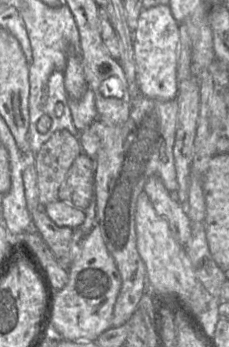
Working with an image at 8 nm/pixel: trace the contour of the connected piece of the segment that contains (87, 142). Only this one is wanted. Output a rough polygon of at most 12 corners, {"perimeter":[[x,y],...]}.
{"perimeter":[[138,93],[126,122],[79,131],[95,218],[121,281],[111,327],[148,293],[136,202],[177,191],[176,99]]}

